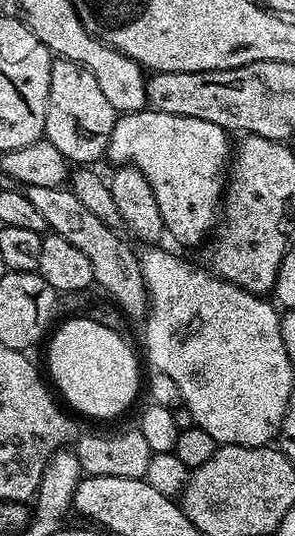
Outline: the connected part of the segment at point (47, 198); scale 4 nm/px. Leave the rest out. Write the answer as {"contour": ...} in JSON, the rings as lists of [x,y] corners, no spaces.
{"contour":[[[29,186],[25,189],[28,202],[44,214],[44,220],[49,231],[60,238],[68,238],[76,250],[80,250],[92,262],[94,267],[94,284],[107,292],[109,299],[117,304],[127,317],[141,317],[148,308],[146,283],[142,277],[142,267],[138,264],[139,253],[133,252],[126,245],[125,235],[117,236],[115,229],[109,224],[100,222],[92,210],[86,209],[84,202],[76,198],[73,190],[65,187],[49,188],[48,186]]]}

